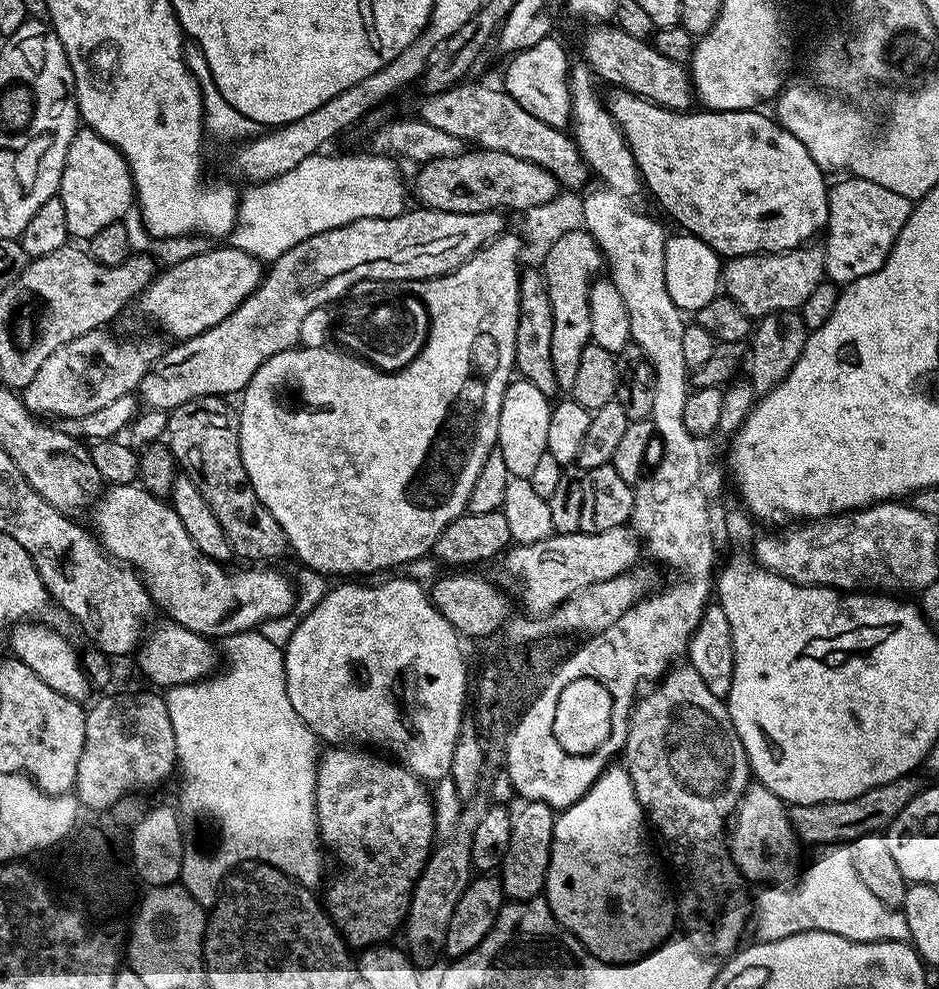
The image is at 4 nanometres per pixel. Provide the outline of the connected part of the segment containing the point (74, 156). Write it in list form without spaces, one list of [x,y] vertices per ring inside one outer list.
[[[81,127],[66,150],[66,162],[62,166],[59,198],[66,206],[66,226],[69,237],[87,242],[98,230],[105,226],[119,224],[124,215],[134,208],[134,185],[132,171],[122,153],[106,138],[102,138],[91,128]]]

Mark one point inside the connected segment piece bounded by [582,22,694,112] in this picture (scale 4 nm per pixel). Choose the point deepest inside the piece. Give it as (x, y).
(631, 65)

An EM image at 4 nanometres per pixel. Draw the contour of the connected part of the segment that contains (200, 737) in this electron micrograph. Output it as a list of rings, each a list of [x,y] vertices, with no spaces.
[[[253,630],[239,632],[227,637],[222,644],[222,660],[228,665],[221,667],[215,674],[199,680],[197,684],[183,684],[167,689],[164,701],[170,710],[170,726],[174,726],[174,742],[176,743],[176,763],[180,776],[178,790],[178,808],[183,819],[196,820],[208,816],[218,828],[219,838],[216,847],[224,852],[224,864],[233,864],[235,868],[249,863],[264,863],[274,866],[285,872],[292,880],[304,885],[306,888],[315,889],[320,880],[320,852],[322,841],[320,829],[316,826],[316,762],[318,759],[318,738],[298,718],[298,710],[290,706],[290,694],[286,694],[286,670],[284,669],[284,648],[276,645],[268,636],[263,636],[263,631]]]

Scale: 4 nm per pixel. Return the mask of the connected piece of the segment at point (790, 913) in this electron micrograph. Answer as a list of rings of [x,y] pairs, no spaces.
[[[828,846],[816,856],[816,861],[803,869],[802,875],[788,887],[764,886],[754,896],[754,932],[757,941],[768,941],[789,938],[803,931],[829,931],[830,934],[841,935],[842,938],[852,939],[854,942],[874,943],[883,940],[905,943],[910,941],[910,926],[906,926],[903,911],[887,908],[870,889],[858,878],[858,870],[854,870],[852,849],[848,846]]]

